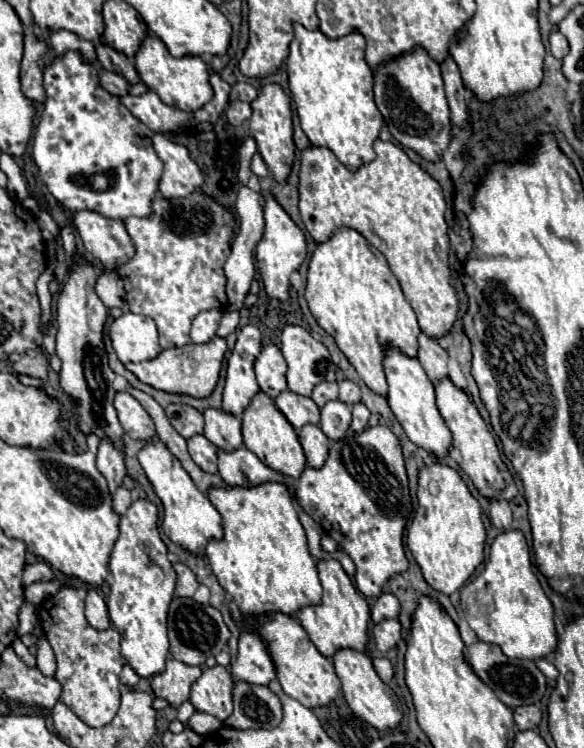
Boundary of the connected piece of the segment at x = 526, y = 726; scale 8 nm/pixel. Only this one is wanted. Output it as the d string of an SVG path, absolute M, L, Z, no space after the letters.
M520 706L514 710L514 722L518 730L532 730L542 720L542 712L536 706Z

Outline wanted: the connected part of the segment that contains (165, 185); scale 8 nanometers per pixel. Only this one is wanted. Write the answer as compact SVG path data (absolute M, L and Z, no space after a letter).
M156 134L152 142L156 154L164 162L164 174L160 180L160 194L164 198L184 198L204 186L204 174L190 158L186 146L168 140L164 134Z

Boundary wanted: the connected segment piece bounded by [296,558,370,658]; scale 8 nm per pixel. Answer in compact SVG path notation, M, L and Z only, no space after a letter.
M332 558L320 560L318 572L320 572L320 582L324 586L322 604L302 608L296 614L296 618L300 620L302 628L308 632L310 640L314 642L314 646L318 648L318 652L322 656L332 658L342 648L352 648L352 650L364 652L366 644L368 644L368 622L370 622L370 608L368 608L366 598L362 594L358 594L352 580L348 578L344 568L336 560L332 560Z

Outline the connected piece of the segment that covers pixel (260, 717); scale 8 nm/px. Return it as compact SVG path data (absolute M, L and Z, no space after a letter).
M242 680L234 682L232 688L234 712L224 722L226 726L246 728L276 728L282 720L282 704L268 686L256 686Z

